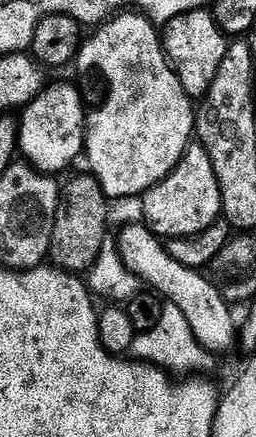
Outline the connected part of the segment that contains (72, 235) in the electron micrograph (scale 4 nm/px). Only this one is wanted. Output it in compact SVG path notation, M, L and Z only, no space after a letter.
M91 173L76 175L62 187L62 206L54 217L50 263L58 271L87 273L98 261L98 253L109 238L108 206L110 200L104 194L102 185Z

